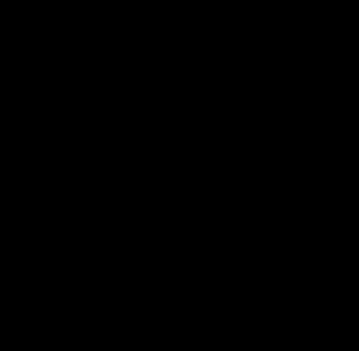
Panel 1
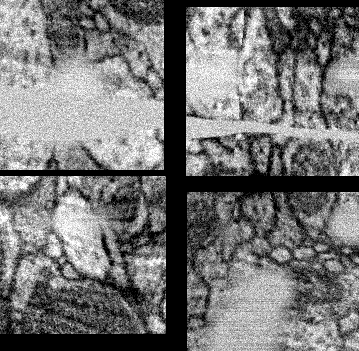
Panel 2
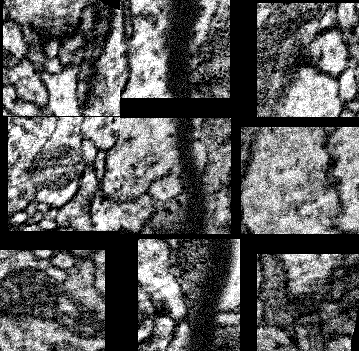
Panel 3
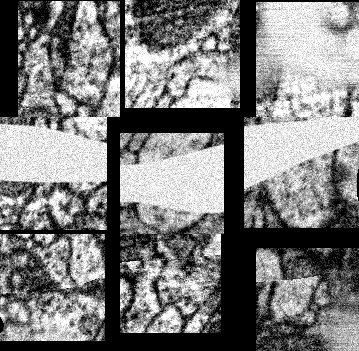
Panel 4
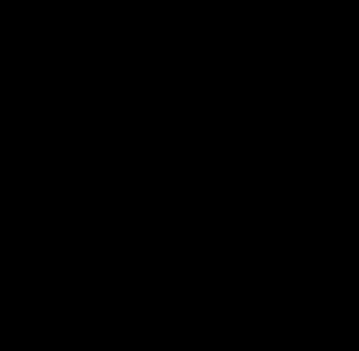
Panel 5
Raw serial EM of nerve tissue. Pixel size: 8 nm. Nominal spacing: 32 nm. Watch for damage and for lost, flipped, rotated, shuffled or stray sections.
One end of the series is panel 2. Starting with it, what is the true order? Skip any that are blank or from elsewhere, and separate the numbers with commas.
2, 4, 3

